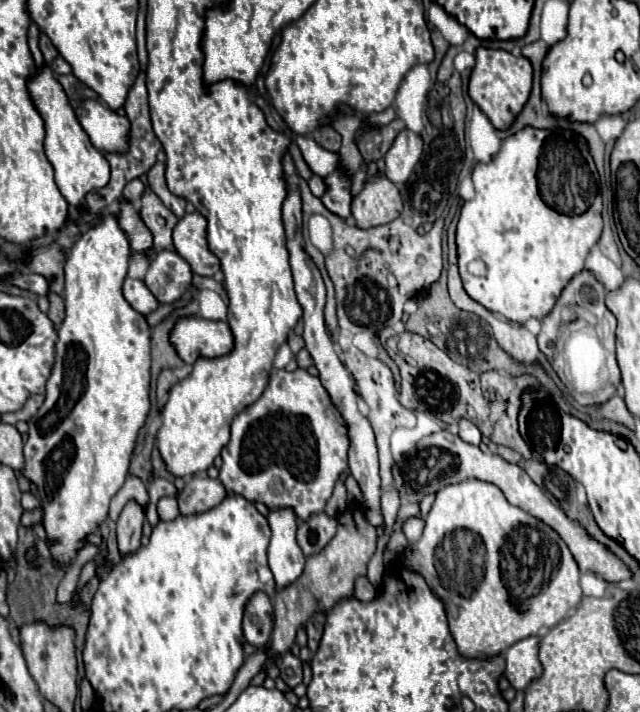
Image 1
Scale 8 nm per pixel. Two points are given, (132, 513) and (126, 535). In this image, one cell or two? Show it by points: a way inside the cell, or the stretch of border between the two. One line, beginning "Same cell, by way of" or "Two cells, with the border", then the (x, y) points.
Same cell, by way of (124, 519)

